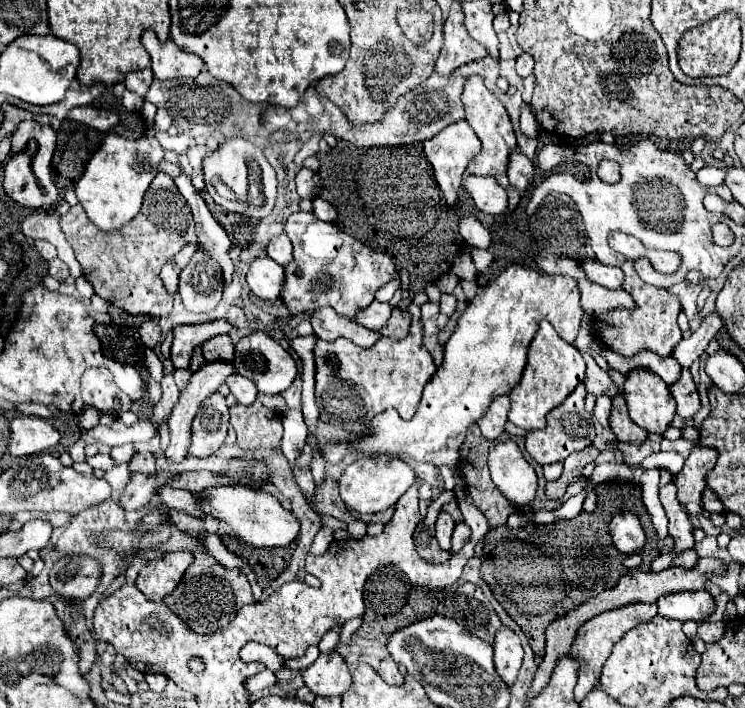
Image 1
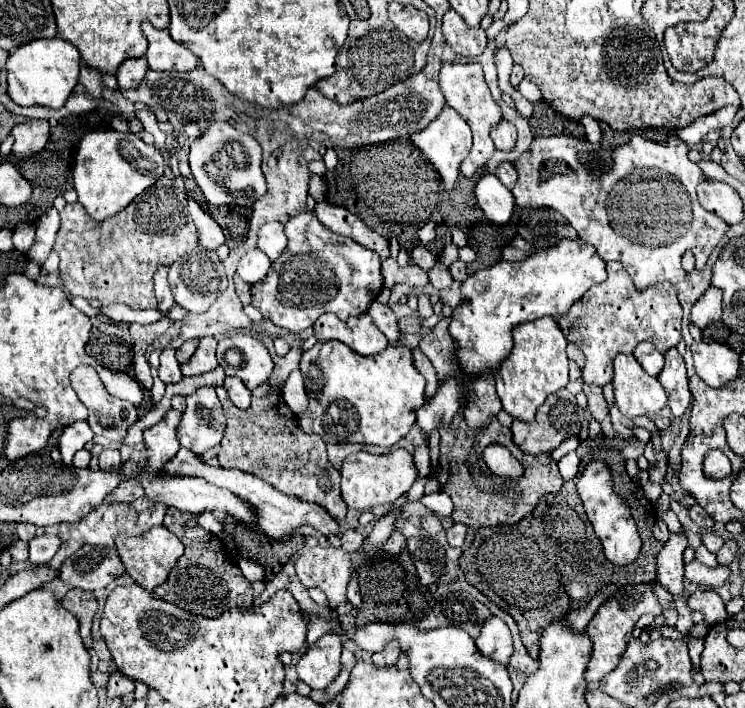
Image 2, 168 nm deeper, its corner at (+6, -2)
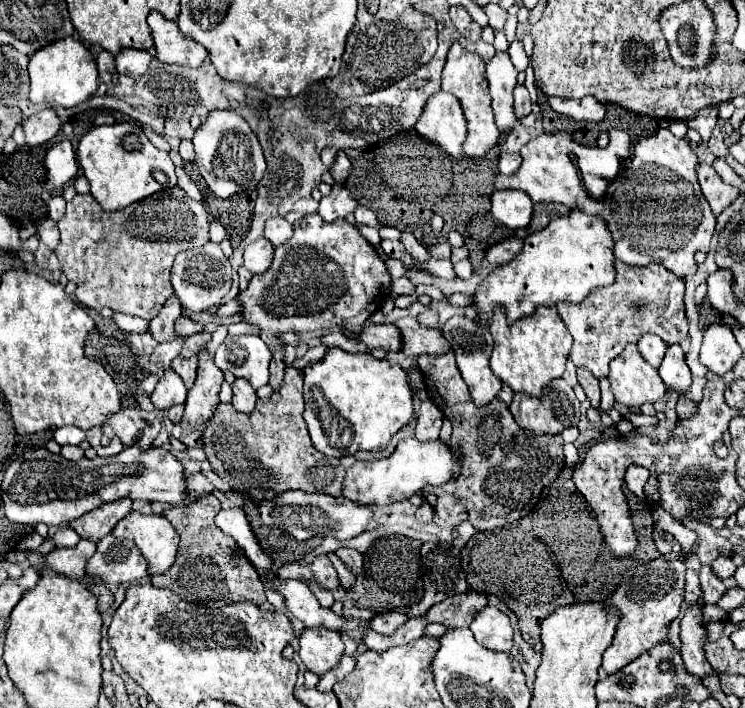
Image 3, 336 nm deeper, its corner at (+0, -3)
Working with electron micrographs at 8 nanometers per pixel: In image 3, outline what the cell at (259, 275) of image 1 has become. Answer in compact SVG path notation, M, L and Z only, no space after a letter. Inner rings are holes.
M262 236L256 242L252 242L250 246L246 246L244 250L244 266L252 272L252 274L262 274L270 268L272 264L272 244Z

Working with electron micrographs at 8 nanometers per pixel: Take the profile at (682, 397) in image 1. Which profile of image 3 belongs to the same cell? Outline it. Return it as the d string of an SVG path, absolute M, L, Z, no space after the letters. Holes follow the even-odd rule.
M678 344L668 346L658 372L668 388L668 394L672 394L672 392L676 392L680 396L688 394L688 388L692 384L692 374L690 374L686 360L684 360L684 352Z

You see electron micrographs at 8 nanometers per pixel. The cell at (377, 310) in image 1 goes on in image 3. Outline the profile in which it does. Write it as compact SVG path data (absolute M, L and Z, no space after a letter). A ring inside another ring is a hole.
M400 318L394 322L402 332L402 352L404 356L420 356L420 354L442 354L450 348L440 330L422 328L414 318Z

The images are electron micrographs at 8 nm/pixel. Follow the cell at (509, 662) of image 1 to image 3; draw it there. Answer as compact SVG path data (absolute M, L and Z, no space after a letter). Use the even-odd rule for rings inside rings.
M486 606L482 612L478 612L474 622L470 624L470 630L474 632L476 642L488 650L510 652L514 646L510 620L494 606Z

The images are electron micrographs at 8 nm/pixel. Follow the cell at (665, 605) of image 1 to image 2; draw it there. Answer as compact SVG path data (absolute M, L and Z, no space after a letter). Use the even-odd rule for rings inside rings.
M696 591L688 597L688 605L694 611L704 613L704 621L710 623L722 623L728 619L728 613L724 609L724 603L716 591Z

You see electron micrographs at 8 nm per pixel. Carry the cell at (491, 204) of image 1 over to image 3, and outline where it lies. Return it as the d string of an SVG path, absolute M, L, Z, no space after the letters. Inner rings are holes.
M494 190L492 216L508 228L524 228L532 218L532 200L522 190Z

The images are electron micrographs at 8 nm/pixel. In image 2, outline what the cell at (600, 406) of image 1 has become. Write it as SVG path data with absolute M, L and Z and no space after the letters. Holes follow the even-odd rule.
M618 261L606 263L608 279L592 287L582 299L574 303L564 315L558 315L558 325L568 343L576 343L586 357L582 377L592 385L606 385L612 379L612 355L620 351L632 353L640 341L650 341L660 353L676 347L682 339L680 321L682 307L676 297L676 289L670 283L652 285L638 291Z

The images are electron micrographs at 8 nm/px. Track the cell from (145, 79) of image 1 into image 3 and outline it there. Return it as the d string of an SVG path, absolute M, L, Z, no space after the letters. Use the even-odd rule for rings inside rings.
M126 48L116 56L116 70L118 70L118 74L140 78L148 70L150 62L152 62L152 54L150 52Z

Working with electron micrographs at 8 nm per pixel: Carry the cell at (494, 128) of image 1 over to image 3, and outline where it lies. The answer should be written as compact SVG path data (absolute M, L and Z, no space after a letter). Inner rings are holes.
M458 42L452 44L448 58L446 58L446 66L442 70L442 90L454 94L464 110L464 116L468 120L468 138L464 142L464 154L470 160L480 162L486 152L498 142L498 128L494 124L494 114L492 114L492 104L490 104L490 92L486 88L486 64L484 60L476 54L476 52L468 52L464 50Z

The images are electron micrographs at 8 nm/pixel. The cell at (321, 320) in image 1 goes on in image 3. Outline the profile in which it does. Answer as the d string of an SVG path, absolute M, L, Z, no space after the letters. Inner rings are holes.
M370 320L362 326L362 332L350 334L350 338L358 344L364 344L368 352L382 348L386 352L396 352L400 350L400 332L394 324L372 324Z

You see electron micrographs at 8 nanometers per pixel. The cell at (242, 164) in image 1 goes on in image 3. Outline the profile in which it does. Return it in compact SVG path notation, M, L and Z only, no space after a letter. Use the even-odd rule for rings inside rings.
M224 110L212 112L206 118L206 122L196 130L192 142L196 152L194 164L198 166L200 176L208 180L208 188L212 190L212 194L218 198L230 198L234 194L256 188L266 172L260 142L252 132L252 128L248 126L248 122L236 112L224 112Z

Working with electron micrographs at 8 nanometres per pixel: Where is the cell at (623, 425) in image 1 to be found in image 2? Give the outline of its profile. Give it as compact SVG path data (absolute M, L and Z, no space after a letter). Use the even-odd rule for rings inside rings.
M584 383L584 385L582 385L582 391L584 391L584 395L588 397L588 409L590 409L592 417L594 417L596 421L602 421L604 417L608 417L608 409L606 409L606 401L604 401L602 389Z

